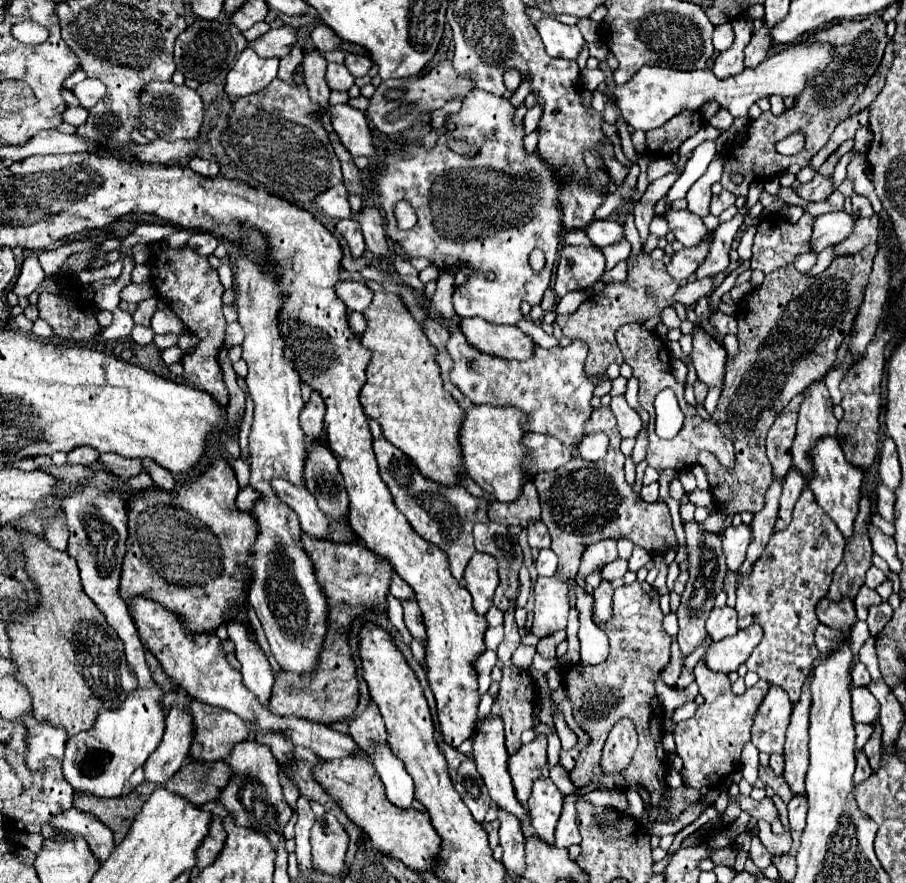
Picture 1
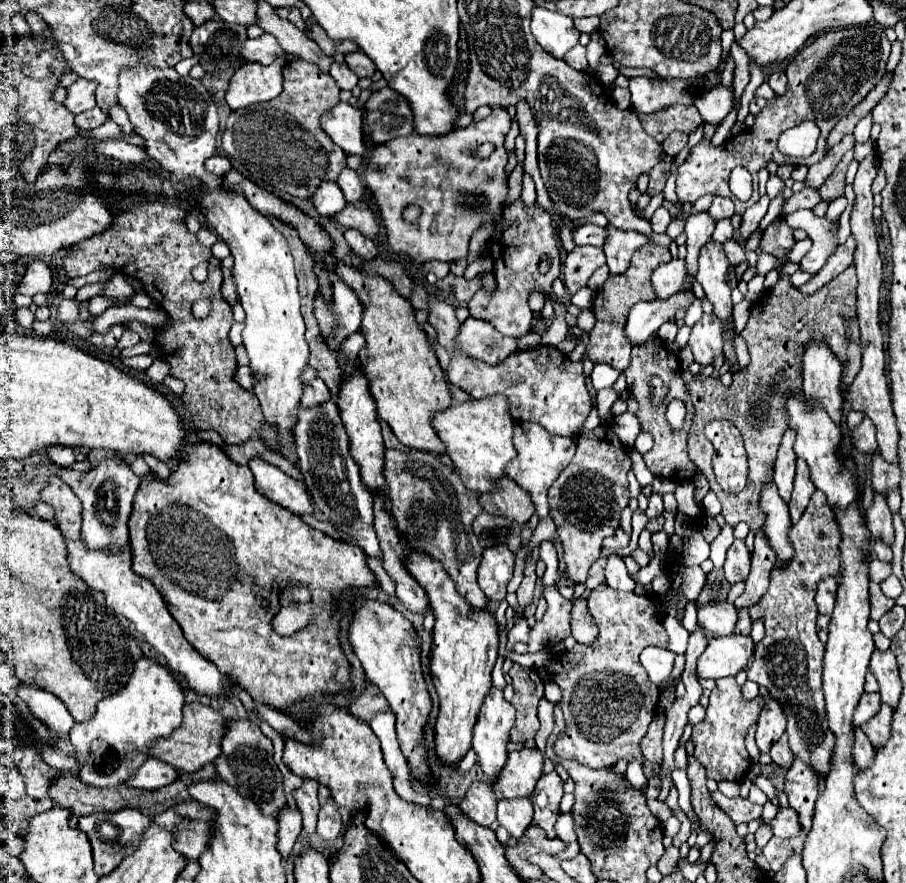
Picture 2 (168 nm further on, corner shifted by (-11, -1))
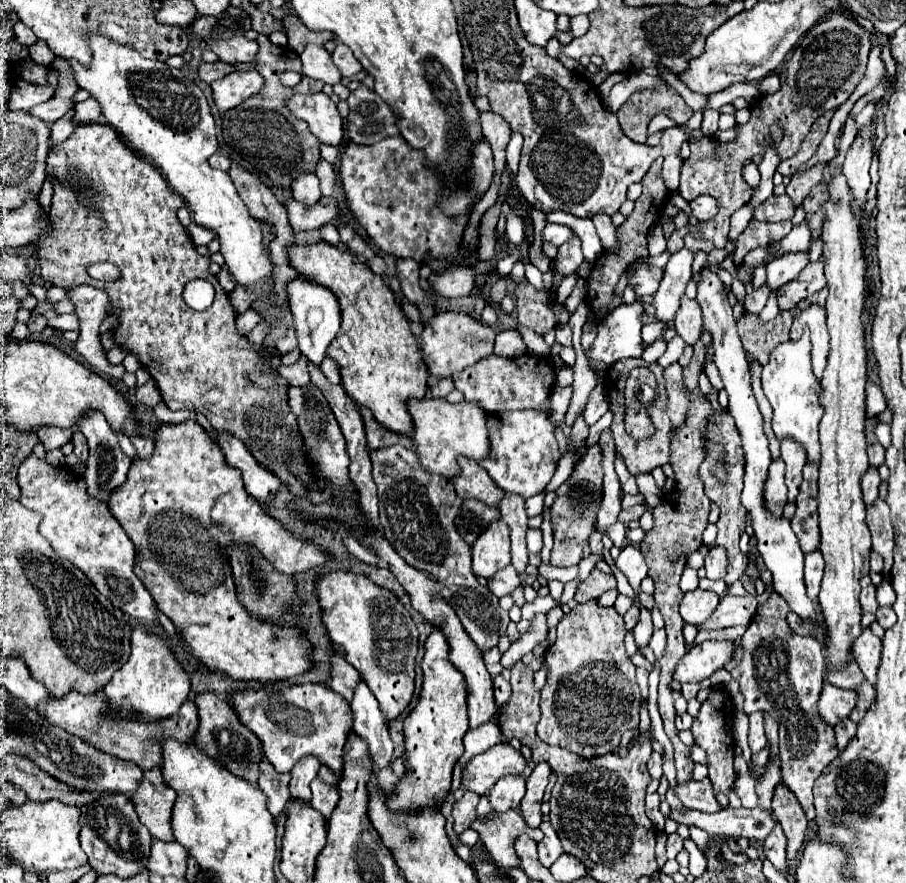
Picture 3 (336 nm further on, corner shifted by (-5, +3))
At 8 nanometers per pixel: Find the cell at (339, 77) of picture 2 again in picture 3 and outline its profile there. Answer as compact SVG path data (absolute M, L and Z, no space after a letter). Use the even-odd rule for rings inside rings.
M308 45L302 53L302 73L312 79L320 79L324 83L340 83L342 75L338 69L334 69L334 63L330 61L330 53L322 45Z

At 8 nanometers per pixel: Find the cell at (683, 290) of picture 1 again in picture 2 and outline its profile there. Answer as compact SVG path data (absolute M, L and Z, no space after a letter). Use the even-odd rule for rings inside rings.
M678 291L668 299L656 299L656 301L640 301L640 305L634 305L628 313L626 321L626 337L640 345L648 341L652 331L658 331L658 327L674 317L676 311L688 309L696 301L694 291Z

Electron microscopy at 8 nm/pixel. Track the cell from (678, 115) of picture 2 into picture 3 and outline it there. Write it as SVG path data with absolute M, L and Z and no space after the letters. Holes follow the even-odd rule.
M668 85L640 89L632 93L616 115L626 137L630 137L636 143L646 143L648 123L658 113L668 115L678 125L684 125L692 117L692 109Z

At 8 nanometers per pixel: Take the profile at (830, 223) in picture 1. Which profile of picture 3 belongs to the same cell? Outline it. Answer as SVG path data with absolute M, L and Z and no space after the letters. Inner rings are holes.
M790 253L786 257L774 259L766 265L766 285L776 291L780 285L790 283L798 273L810 263L808 253Z

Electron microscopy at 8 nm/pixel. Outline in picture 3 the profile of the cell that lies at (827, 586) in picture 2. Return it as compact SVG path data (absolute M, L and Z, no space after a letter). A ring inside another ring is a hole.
M818 549L812 551L812 553L806 553L806 557L804 557L804 581L806 581L808 595L814 601L818 599L818 589L820 589L822 575L824 575L824 559L822 559L822 553Z

